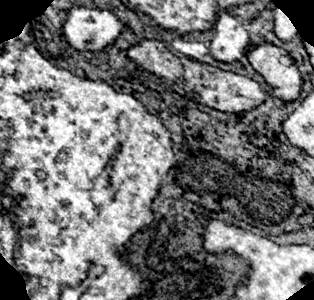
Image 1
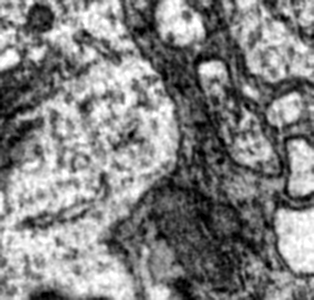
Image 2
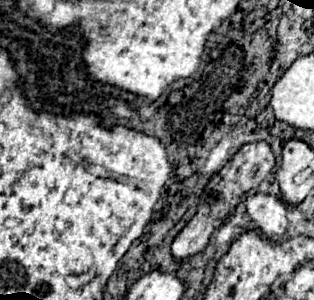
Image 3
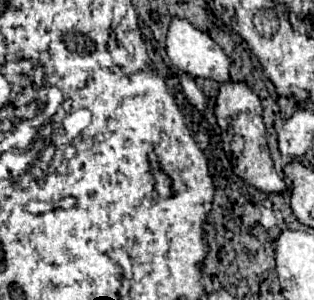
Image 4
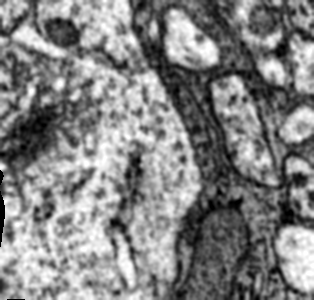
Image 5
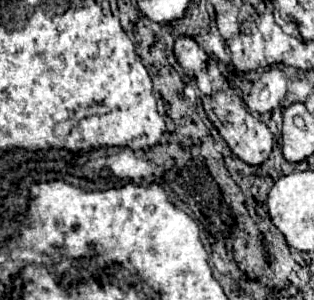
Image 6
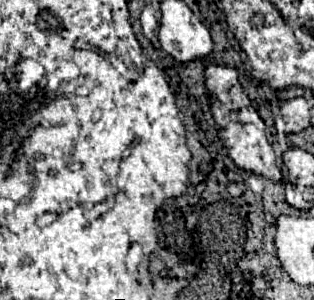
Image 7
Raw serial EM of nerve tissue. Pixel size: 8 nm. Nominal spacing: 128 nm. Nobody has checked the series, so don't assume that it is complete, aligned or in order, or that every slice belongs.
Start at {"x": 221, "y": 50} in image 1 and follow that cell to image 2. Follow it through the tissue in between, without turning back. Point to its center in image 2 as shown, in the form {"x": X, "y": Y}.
{"x": 287, "y": 110}

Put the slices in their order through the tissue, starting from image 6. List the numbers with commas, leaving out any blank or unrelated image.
6, 3, 1, 2, 7, 5, 4

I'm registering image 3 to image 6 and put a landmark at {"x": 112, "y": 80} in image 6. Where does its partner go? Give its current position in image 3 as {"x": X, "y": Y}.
{"x": 105, "y": 216}

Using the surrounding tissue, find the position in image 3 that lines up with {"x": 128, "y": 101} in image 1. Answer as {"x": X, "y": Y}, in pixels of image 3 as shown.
{"x": 156, "y": 207}

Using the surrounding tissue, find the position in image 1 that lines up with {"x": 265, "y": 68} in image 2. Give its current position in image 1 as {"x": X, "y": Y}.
{"x": 197, "y": 20}

